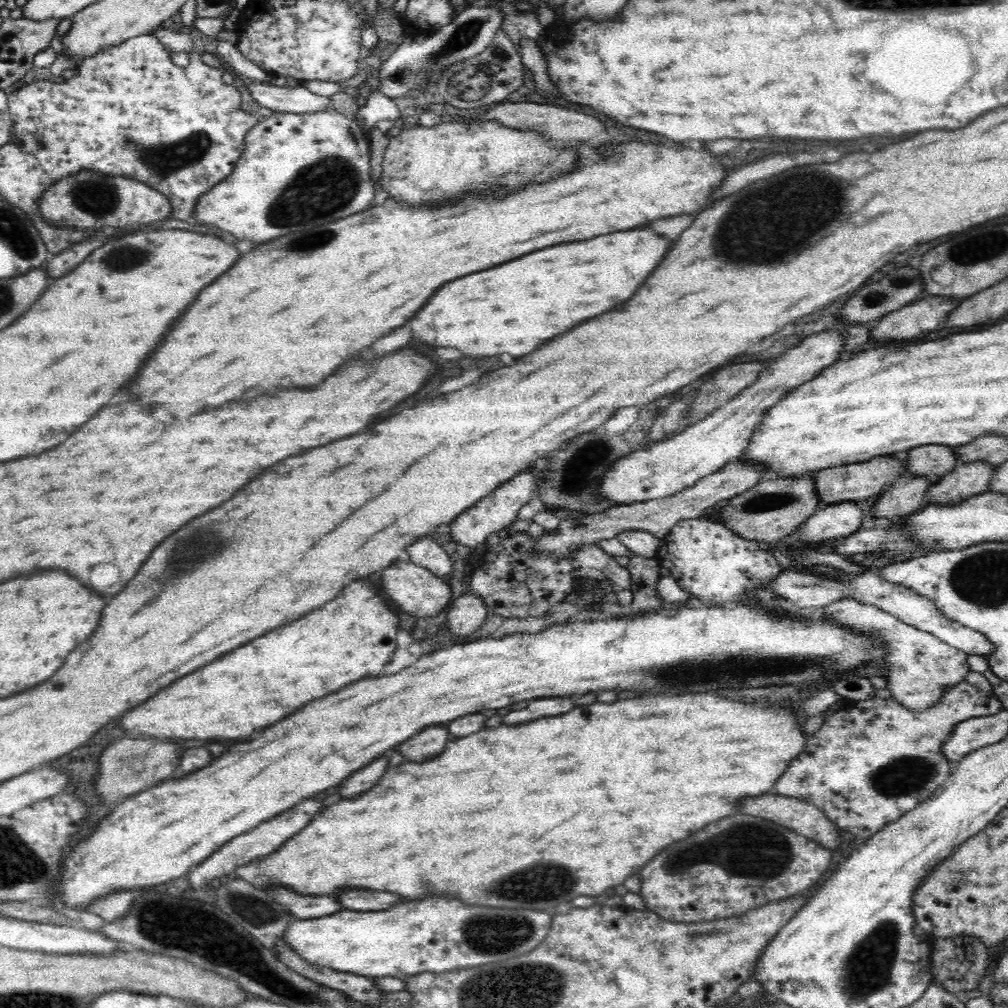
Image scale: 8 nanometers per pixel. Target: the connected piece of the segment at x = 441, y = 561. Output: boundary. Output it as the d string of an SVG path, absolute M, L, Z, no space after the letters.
M424 535L416 540L407 547L404 556L407 560L427 568L432 574L449 582L452 562L440 544L432 539L432 536Z

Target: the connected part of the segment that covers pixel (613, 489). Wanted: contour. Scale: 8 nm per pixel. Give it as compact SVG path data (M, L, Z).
M833 328L806 336L798 346L788 349L779 359L759 374L757 381L739 392L701 421L684 426L672 438L664 438L652 444L641 443L639 449L623 456L604 476L599 492L603 498L617 505L630 505L680 493L694 482L719 471L732 458L740 458L748 448L752 432L760 426L764 412L774 406L784 392L812 380L822 370L832 366L840 358L844 346L844 331Z

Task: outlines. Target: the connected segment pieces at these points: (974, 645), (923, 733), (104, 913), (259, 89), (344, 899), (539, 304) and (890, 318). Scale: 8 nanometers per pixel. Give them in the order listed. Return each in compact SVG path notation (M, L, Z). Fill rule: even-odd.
M783 570L778 576L775 576L768 584L769 590L774 594L785 598L791 604L795 604L800 608L828 606L832 602L838 602L842 598L853 598L865 605L876 606L884 612L892 614L895 618L902 620L909 626L924 630L924 632L937 636L940 640L947 642L950 646L958 648L969 655L984 655L994 652L992 641L984 633L978 630L968 629L968 626L960 625L960 622L954 622L936 607L930 599L915 593L914 591L904 587L904 585L896 585L888 582L882 577L878 577L872 571L864 571L854 578L838 579L838 576L827 577L816 572L795 572L794 570Z
M972 671L962 682L948 687L936 704L923 711L910 710L894 699L876 697L849 703L826 718L824 724L808 737L804 752L791 761L768 794L797 798L816 806L842 831L849 832L855 842L862 844L884 826L896 822L903 814L930 798L948 780L954 765L943 755L942 744L958 722L972 717L990 716L1002 709L1002 703L984 673Z
M117 890L115 893L98 897L85 908L85 911L98 914L98 916L101 916L105 920L105 923L116 922L123 919L125 914L131 909L134 894L136 892L133 890Z
M257 74L257 80L247 88L260 107L279 113L302 114L334 109L330 105L330 97L314 94L304 84L280 87L270 84L266 77Z
M342 890L336 898L344 909L354 911L386 910L400 902L396 894L378 890Z
M624 230L616 234L604 234L598 238L590 238L584 242L570 242L564 246L550 246L502 266L494 266L490 270L482 270L478 274L468 274L464 278L452 280L444 284L408 322L414 338L436 344L436 346L454 346L464 354L472 356L496 356L502 352L508 354L528 354L536 350L546 340L552 340L558 334L568 332L576 324L604 314L628 300L638 286L642 286L656 270L656 266L666 256L672 240L658 236L652 230Z
M923 296L881 317L871 325L874 342L916 341L922 334L943 326L947 316L962 302L962 298Z

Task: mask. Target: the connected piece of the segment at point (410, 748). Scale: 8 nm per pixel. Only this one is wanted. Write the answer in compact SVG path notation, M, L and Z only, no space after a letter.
M428 726L428 730L422 730L420 734L402 742L398 746L398 752L410 762L424 762L426 758L432 758L424 754L440 754L446 748L446 744L448 744L446 726Z

